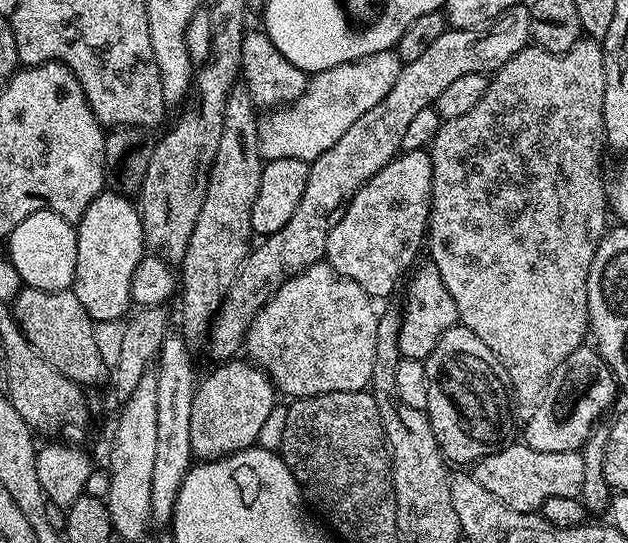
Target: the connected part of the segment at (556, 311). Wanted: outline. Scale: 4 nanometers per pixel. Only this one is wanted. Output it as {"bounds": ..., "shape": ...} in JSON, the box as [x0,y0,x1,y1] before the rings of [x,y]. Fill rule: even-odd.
{"bounds":[426,36,606,420],"shape":[[[587,36],[581,37],[579,42],[574,44],[574,48],[570,48],[561,54],[554,52],[546,52],[541,46],[529,44],[525,46],[522,52],[518,52],[518,56],[514,56],[510,60],[506,60],[506,64],[502,64],[500,70],[495,71],[491,75],[488,87],[486,88],[486,96],[482,96],[482,100],[478,100],[478,104],[474,104],[474,108],[470,108],[470,112],[457,118],[449,118],[441,121],[440,131],[434,136],[430,147],[432,155],[432,208],[428,215],[428,229],[426,231],[426,250],[429,250],[430,261],[438,268],[438,276],[442,276],[442,284],[446,284],[446,288],[450,292],[450,296],[454,296],[454,304],[458,308],[459,325],[466,327],[470,332],[474,332],[474,336],[478,336],[478,340],[482,340],[482,344],[486,344],[486,348],[490,348],[490,352],[494,352],[500,357],[500,363],[504,365],[504,371],[508,374],[508,385],[512,392],[512,401],[514,410],[517,415],[521,414],[521,419],[527,420],[531,418],[534,408],[540,399],[544,397],[544,389],[550,380],[550,376],[558,368],[558,364],[562,364],[562,360],[566,360],[566,356],[570,356],[570,352],[574,352],[580,346],[585,345],[586,339],[590,334],[588,324],[588,305],[586,304],[586,276],[590,264],[594,260],[594,252],[596,246],[600,242],[606,229],[604,223],[604,210],[606,214],[606,186],[600,180],[600,152],[604,152],[606,148],[606,139],[604,136],[604,117],[602,116],[602,96],[606,92],[606,72],[604,71],[604,48],[597,39]]]}

